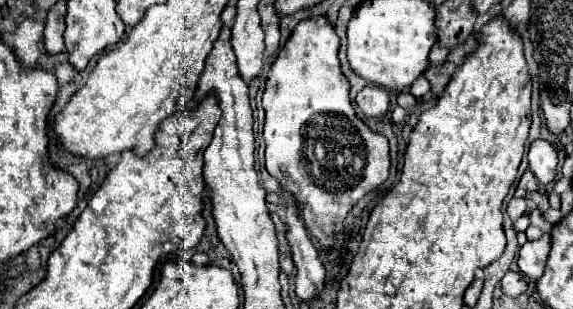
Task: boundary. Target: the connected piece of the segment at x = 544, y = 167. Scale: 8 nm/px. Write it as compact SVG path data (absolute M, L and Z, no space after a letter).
M535 140L529 146L529 168L535 174L541 186L547 186L555 180L557 174L557 150L547 140Z

